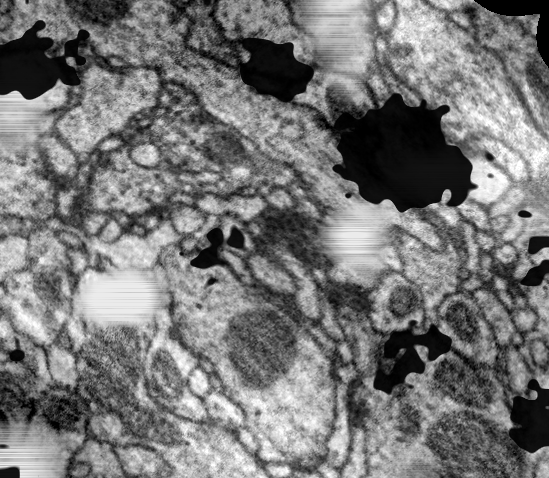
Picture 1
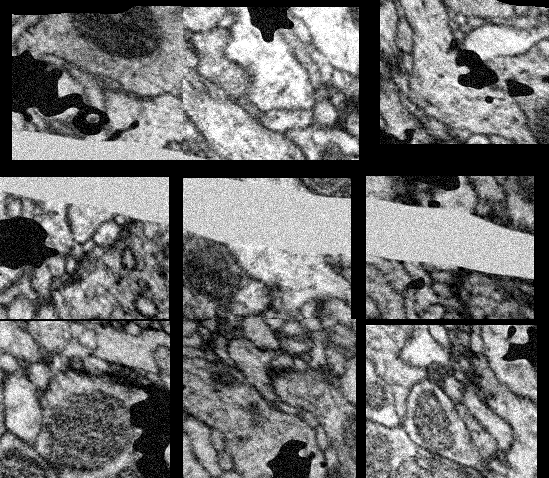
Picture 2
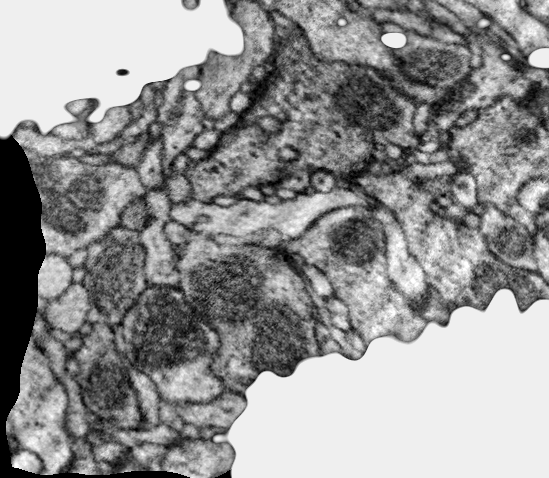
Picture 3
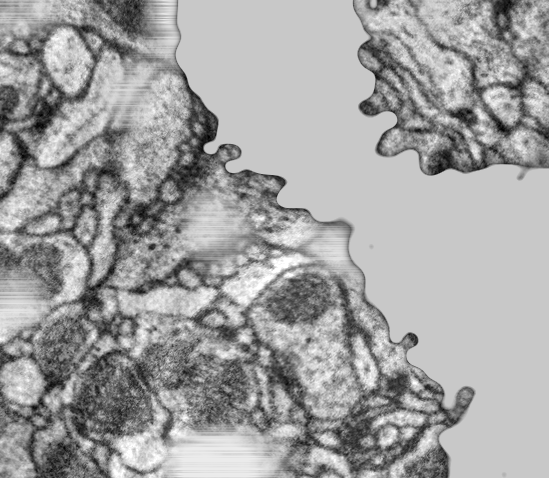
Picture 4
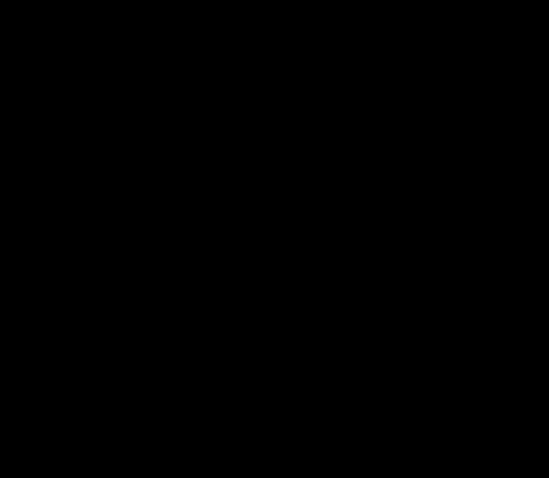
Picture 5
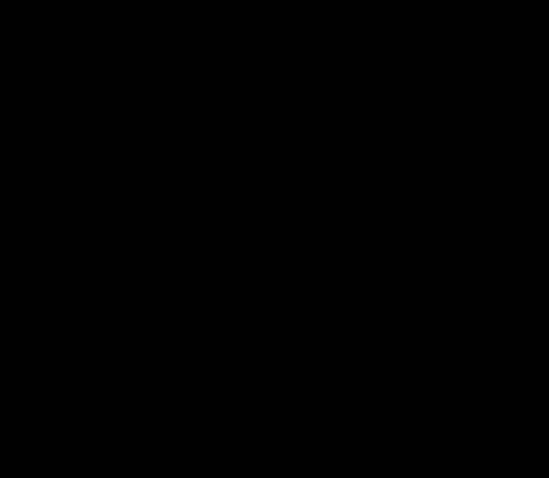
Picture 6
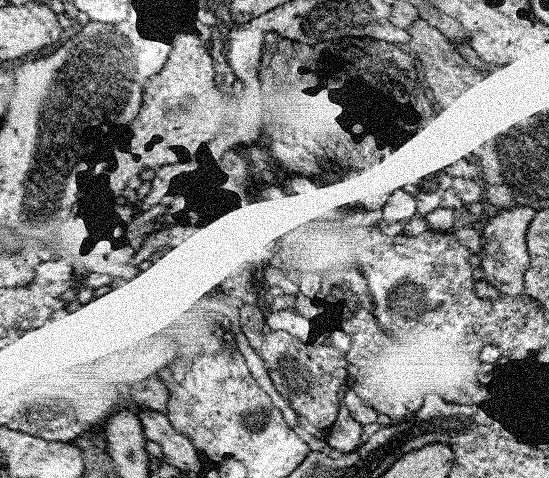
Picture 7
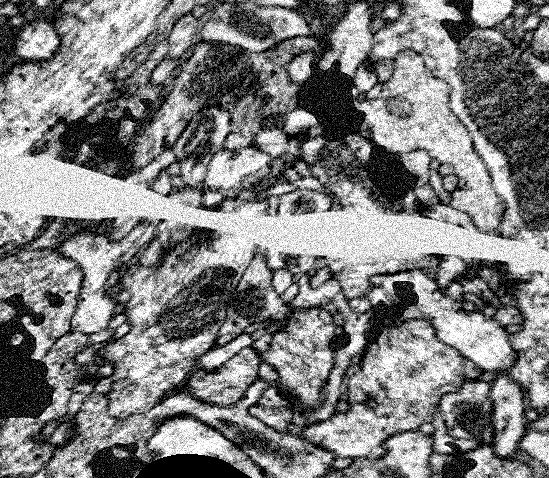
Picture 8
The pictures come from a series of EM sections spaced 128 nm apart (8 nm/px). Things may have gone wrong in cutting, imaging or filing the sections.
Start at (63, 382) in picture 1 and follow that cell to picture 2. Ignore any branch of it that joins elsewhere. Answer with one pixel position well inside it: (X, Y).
(22, 410)

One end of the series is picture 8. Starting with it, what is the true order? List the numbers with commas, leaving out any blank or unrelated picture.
8, 7, 4, 3, 2, 1

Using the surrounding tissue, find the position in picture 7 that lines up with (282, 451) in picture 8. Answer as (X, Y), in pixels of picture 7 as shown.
(353, 470)

